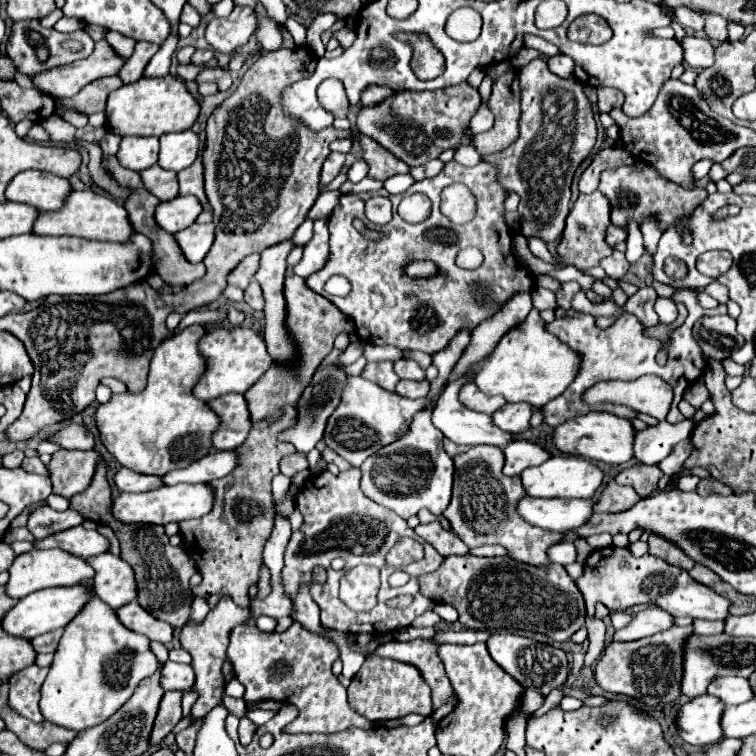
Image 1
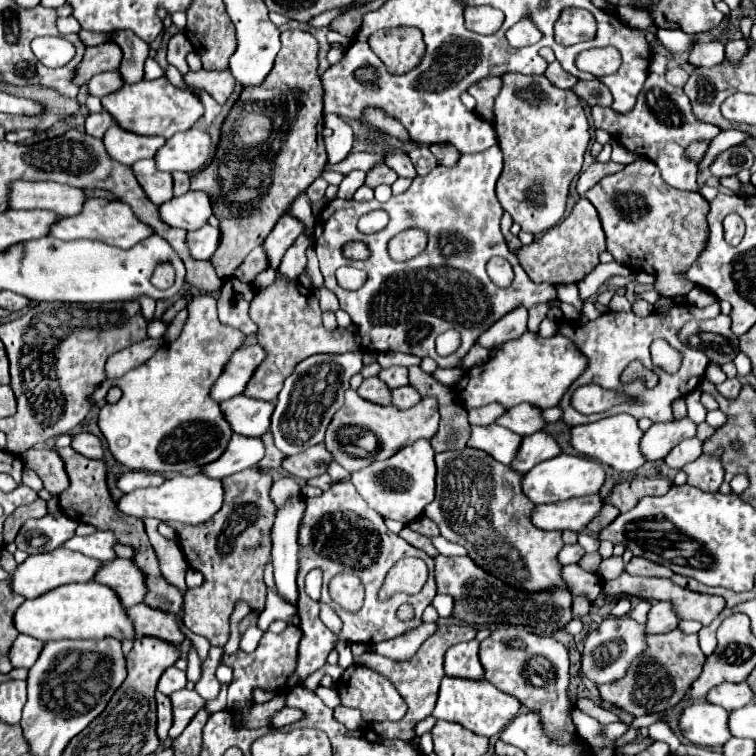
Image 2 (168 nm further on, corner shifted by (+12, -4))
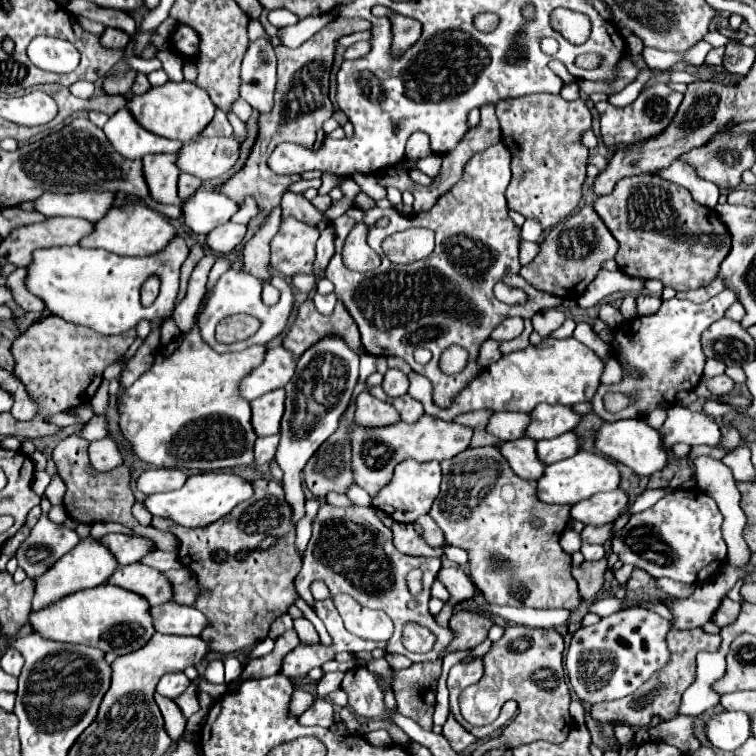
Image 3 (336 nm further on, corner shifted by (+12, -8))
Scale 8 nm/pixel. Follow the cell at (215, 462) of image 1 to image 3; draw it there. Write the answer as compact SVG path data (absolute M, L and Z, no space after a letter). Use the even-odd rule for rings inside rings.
M266 436L266 438L256 438L254 442L254 466L268 464L274 458L276 446L278 446L280 436Z

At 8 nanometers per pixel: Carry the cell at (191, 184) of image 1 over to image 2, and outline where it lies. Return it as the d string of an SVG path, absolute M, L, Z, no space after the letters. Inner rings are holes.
M176 172L172 174L174 178L174 196L182 196L190 190L190 176L184 174L184 172Z

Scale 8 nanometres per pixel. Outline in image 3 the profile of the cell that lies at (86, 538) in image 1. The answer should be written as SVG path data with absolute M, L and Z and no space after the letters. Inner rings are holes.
M106 534L100 538L100 542L104 542L104 546L112 552L118 566L128 566L128 564L138 562L152 548L150 540L136 538L136 536L124 536L124 534Z

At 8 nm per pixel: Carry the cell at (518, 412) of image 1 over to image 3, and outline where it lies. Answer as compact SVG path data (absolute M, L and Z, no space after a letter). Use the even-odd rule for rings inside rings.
M538 404L530 412L530 424L524 430L524 436L532 440L544 440L544 438L556 438L564 432L574 430L580 416L572 412L568 406L550 406L550 404Z

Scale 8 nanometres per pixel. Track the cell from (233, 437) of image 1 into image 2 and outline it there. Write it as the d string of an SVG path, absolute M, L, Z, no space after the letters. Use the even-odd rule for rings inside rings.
M234 396L220 404L234 432L244 436L264 436L270 428L274 402L264 402L250 396Z

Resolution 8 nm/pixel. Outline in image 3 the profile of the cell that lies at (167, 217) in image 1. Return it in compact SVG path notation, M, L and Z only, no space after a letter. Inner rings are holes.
M198 190L182 204L184 224L194 234L208 234L216 226L230 220L230 216L238 210L238 206L218 192Z

